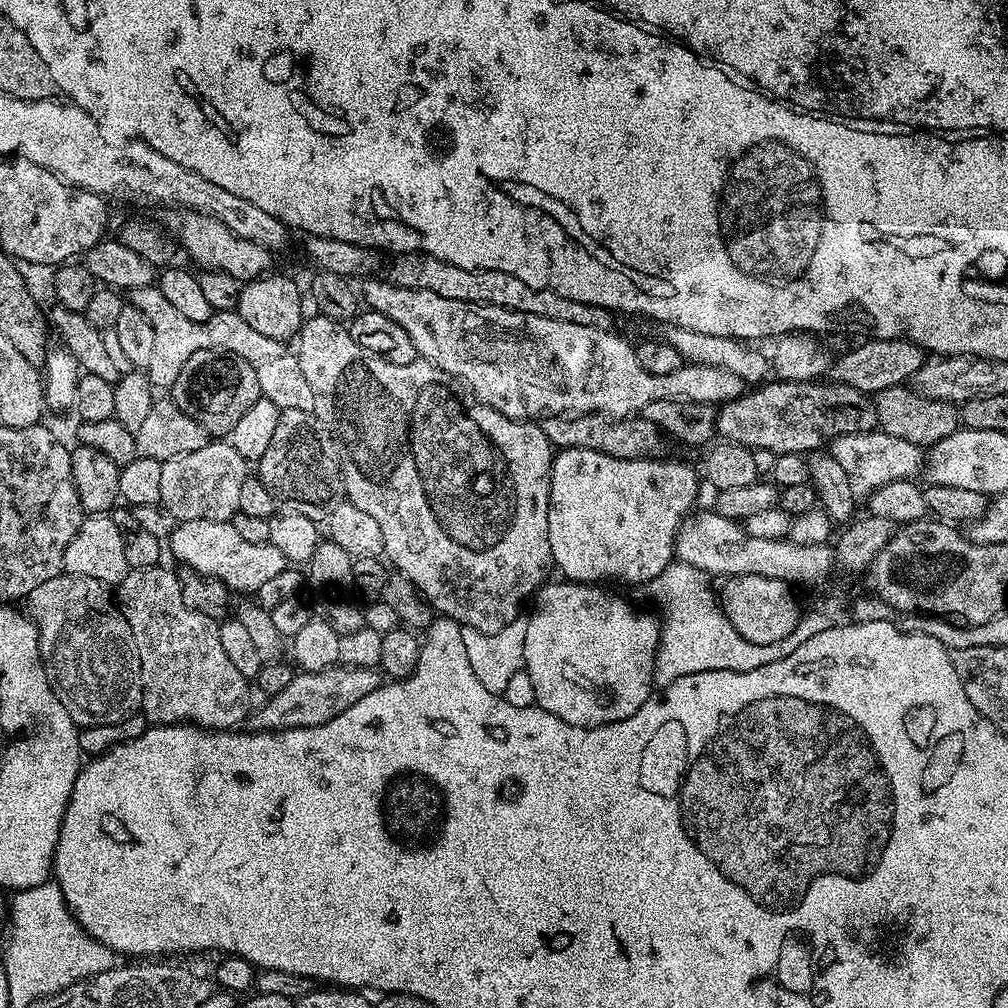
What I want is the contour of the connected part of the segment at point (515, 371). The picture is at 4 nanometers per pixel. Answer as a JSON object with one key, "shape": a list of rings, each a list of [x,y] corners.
{"shape":[[[387,278],[372,279],[363,281],[363,303],[373,312],[394,318],[394,322],[398,322],[398,326],[410,334],[410,342],[414,342],[417,357],[455,376],[477,400],[512,420],[532,422],[545,416],[581,412],[598,412],[623,418],[643,413],[650,402],[677,400],[719,406],[744,395],[746,391],[745,382],[738,378],[738,374],[730,374],[730,370],[722,370],[718,366],[685,362],[670,374],[650,374],[642,370],[635,347],[631,343],[628,345],[622,337],[615,336],[612,330],[578,326],[574,322],[558,322],[554,318],[538,318],[534,314],[522,314],[493,304],[456,302],[454,298],[442,298],[442,294],[434,294],[430,290],[398,286]]]}

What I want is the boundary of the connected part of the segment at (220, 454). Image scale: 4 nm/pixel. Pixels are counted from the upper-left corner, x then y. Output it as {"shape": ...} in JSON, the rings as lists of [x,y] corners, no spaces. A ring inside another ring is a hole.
{"shape":[[[210,442],[202,446],[202,450],[194,450],[190,454],[182,454],[173,460],[165,460],[162,463],[162,494],[160,503],[166,506],[166,510],[179,514],[186,520],[227,520],[240,511],[238,497],[242,490],[242,482],[250,474],[249,461],[234,450],[230,442]]]}

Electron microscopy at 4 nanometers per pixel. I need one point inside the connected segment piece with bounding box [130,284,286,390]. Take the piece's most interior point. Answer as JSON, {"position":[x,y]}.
{"position":[175,337]}

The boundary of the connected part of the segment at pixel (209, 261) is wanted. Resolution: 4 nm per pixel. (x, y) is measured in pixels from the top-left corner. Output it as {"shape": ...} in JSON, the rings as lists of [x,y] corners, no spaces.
{"shape":[[[180,210],[172,214],[168,224],[167,227],[174,233],[179,247],[183,251],[185,248],[201,264],[199,266],[201,269],[225,272],[241,282],[254,280],[257,276],[265,275],[271,269],[268,267],[274,260],[273,253],[246,238],[238,238],[238,234],[234,234],[234,230],[230,230],[222,222],[218,222],[218,218],[207,216],[201,212]]]}

